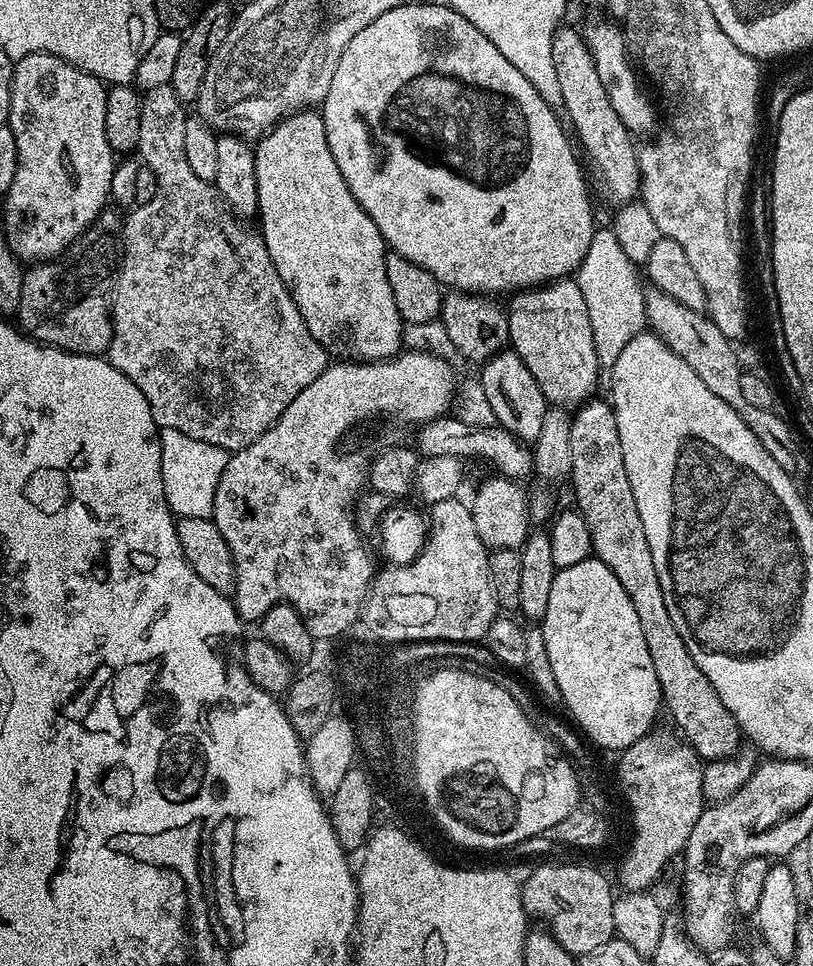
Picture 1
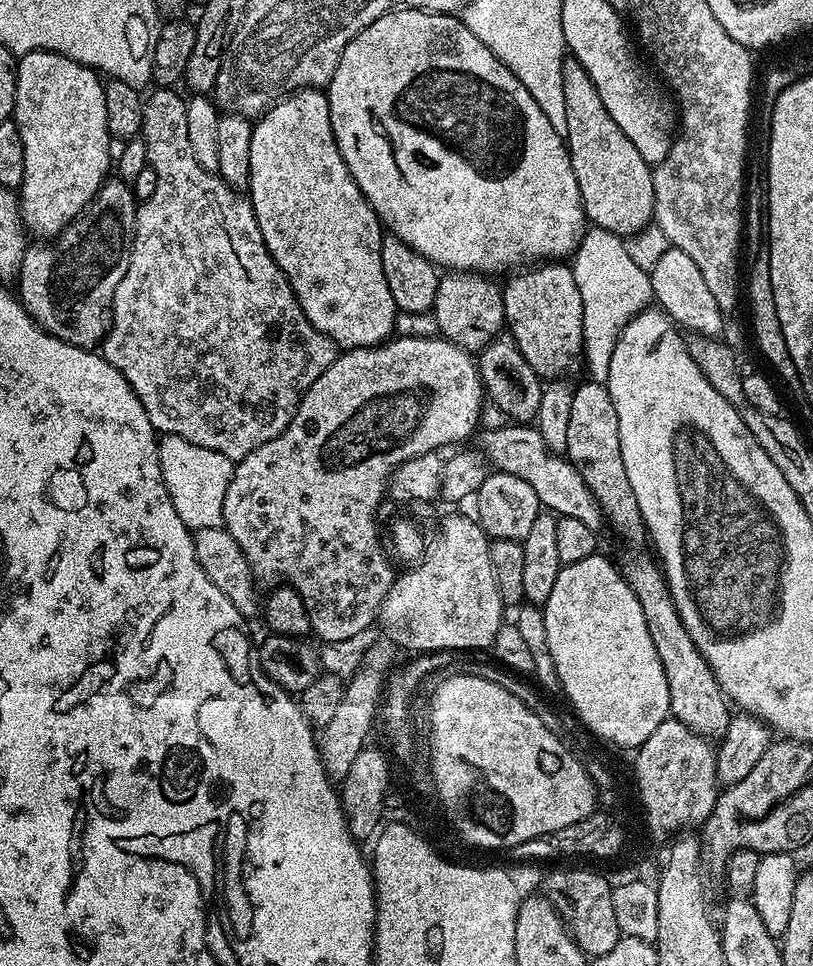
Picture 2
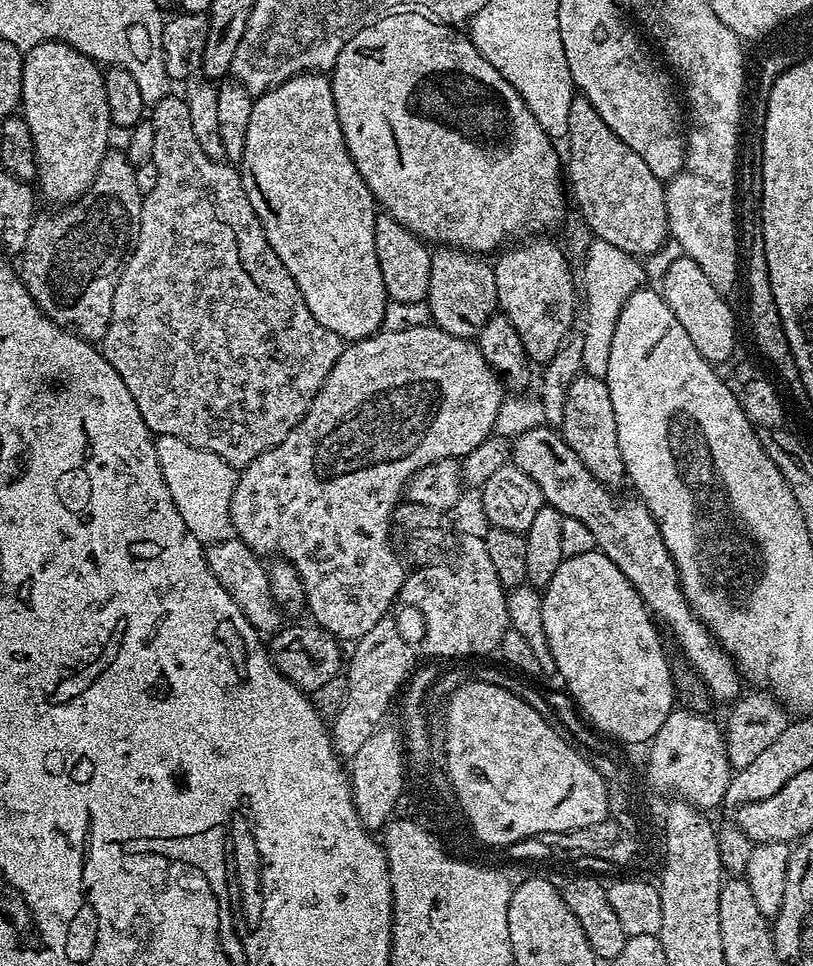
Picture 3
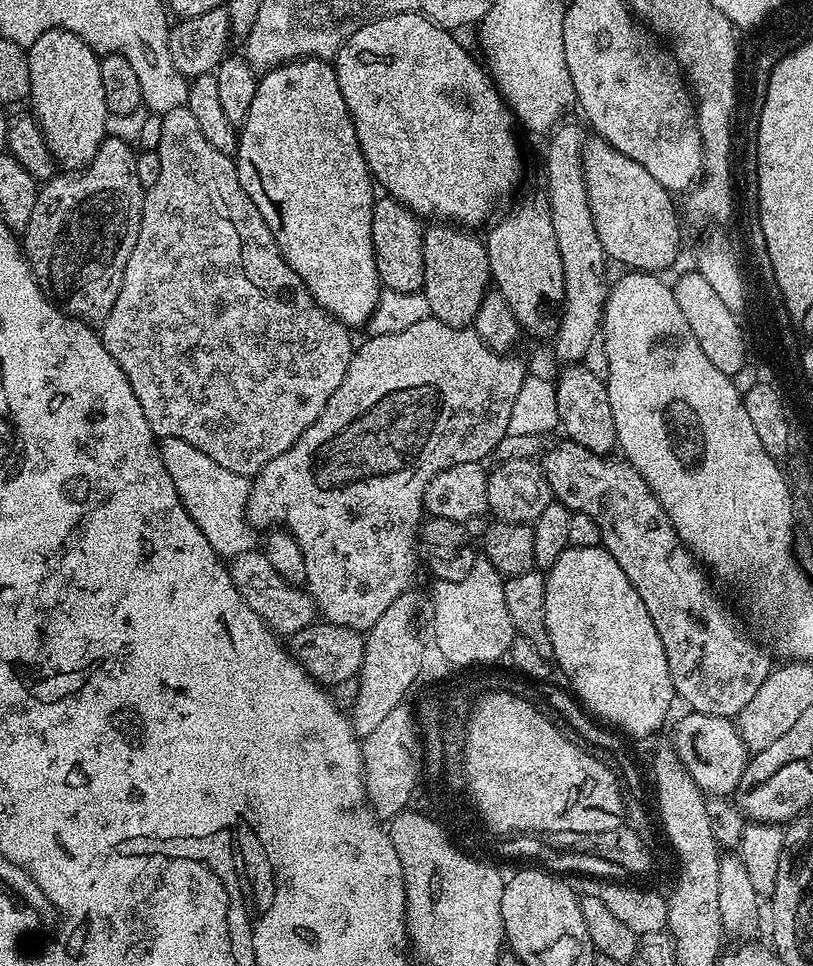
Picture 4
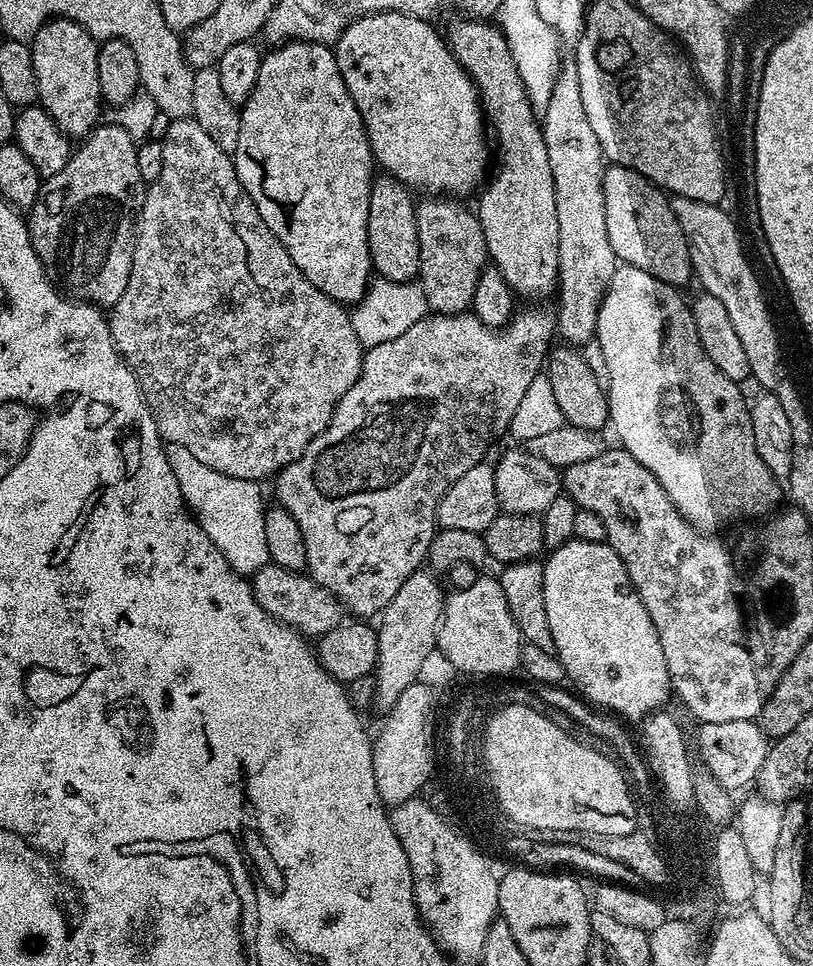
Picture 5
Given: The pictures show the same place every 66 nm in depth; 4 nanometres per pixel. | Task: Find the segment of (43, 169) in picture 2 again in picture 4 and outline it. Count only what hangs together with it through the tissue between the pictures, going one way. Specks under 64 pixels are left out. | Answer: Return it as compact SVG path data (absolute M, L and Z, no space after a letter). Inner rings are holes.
M55 28L46 30L27 48L30 66L31 115L36 117L46 146L57 165L79 170L89 164L105 138L109 115L106 94L102 91L100 56L78 34Z

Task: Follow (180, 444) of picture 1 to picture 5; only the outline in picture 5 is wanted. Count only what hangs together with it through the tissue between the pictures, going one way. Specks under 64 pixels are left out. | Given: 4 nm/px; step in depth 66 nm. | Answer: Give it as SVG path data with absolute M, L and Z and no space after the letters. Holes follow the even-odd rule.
M169 444L166 451L170 470L174 478L178 478L178 490L182 490L182 498L192 519L198 522L198 526L202 526L206 538L210 538L210 542L222 550L232 569L248 578L263 564L269 563L264 525L266 501L260 497L261 485L255 480L230 478L230 474L222 474L211 466L205 466L183 446Z

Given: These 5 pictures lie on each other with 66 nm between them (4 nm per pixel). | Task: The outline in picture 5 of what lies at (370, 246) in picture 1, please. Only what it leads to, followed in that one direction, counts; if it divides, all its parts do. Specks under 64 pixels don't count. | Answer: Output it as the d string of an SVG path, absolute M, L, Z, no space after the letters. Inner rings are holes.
M294 40L285 42L271 49L272 53L265 55L260 61L258 82L254 82L254 90L248 95L248 101L239 109L240 125L238 126L238 146L234 153L236 173L250 198L258 206L258 214L262 214L262 222L270 226L270 230L286 246L286 254L332 300L345 306L354 306L368 292L368 286L373 279L372 259L368 245L368 219L370 218L370 190L374 179L374 161L372 147L366 134L366 126L362 122L362 114L358 114L358 106L354 98L350 98L350 90L346 90L346 82L338 70L335 51L327 44L315 44L309 40Z

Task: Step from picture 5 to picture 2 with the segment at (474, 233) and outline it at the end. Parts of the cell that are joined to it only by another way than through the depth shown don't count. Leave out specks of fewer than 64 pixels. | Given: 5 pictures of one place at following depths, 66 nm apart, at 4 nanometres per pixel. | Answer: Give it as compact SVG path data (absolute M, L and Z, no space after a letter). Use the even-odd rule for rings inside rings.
M445 271L438 282L438 298L432 312L436 315L439 335L462 350L479 354L495 336L505 331L504 294L495 279L478 272Z

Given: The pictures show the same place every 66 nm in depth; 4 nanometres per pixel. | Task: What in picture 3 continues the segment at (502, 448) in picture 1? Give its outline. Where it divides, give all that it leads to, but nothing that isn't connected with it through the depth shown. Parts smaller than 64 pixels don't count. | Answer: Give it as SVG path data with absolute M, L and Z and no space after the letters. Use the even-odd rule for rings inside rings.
M541 426L526 430L513 439L511 445L511 463L520 468L522 474L530 474L530 478L534 478L534 486L542 490L544 503L554 506L554 510L563 516L578 518L578 522L583 522L593 532L599 552L610 558L610 562L614 562L622 574L626 574L653 617L672 631L681 654L688 659L687 667L700 677L708 688L709 697L713 701L735 701L742 692L742 677L736 670L736 663L713 640L706 625L693 614L680 585L674 558L670 558L670 550L666 550L666 542L662 542L658 522L648 507L635 495L620 496L624 494L617 494L598 482L598 478L586 470L582 458L578 458L578 454L566 446L564 437L555 428Z

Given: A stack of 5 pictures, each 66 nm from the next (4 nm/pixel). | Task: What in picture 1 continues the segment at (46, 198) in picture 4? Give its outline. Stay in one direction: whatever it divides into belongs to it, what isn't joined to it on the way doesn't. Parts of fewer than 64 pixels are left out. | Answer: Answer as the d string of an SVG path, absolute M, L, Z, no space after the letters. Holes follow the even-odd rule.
M105 210L96 217L96 223L89 226L67 252L55 257L54 262L36 262L31 265L32 269L24 272L24 281L22 282L22 294L16 307L15 315L20 316L18 327L25 336L32 337L37 344L49 344L51 348L61 348L64 352L73 352L83 356L100 356L107 353L110 342L112 341L112 293L116 287L116 273L122 259L122 220L116 217L112 210Z

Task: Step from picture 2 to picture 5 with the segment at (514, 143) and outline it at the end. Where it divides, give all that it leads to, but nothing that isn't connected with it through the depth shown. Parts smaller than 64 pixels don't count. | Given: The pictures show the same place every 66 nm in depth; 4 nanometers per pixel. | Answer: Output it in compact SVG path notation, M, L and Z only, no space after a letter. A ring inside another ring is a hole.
M372 12L368 16L360 16L352 25L340 35L334 45L338 70L346 82L346 90L350 90L350 98L358 106L358 114L362 114L362 122L366 126L368 141L372 147L372 159L380 164L387 175L400 180L409 190L415 190L420 194L443 194L448 198L468 198L477 191L485 181L489 166L490 152L488 156L488 144L490 148L490 136L486 131L486 117L483 108L480 107L480 94L476 91L476 84L468 76L468 72L460 65L456 55L449 48L447 39L440 36L432 29L433 25L427 20L420 20L417 16L408 16L405 12Z

